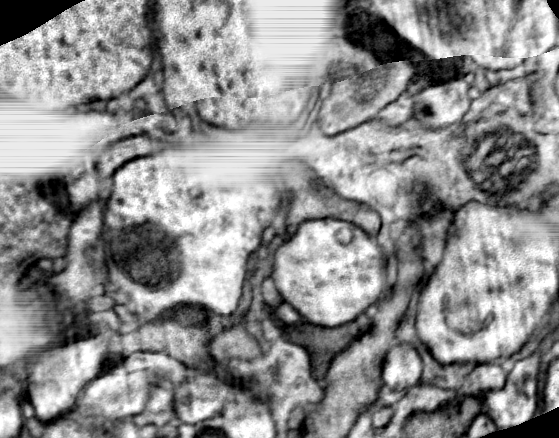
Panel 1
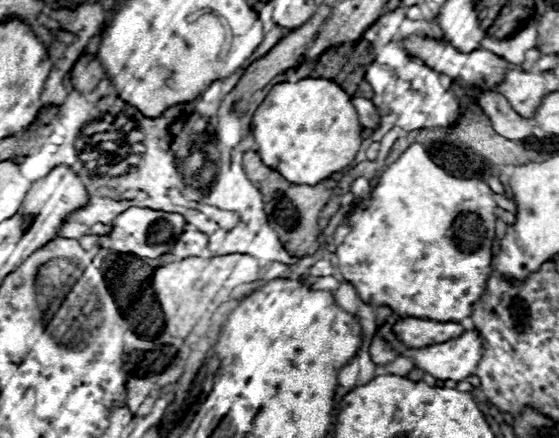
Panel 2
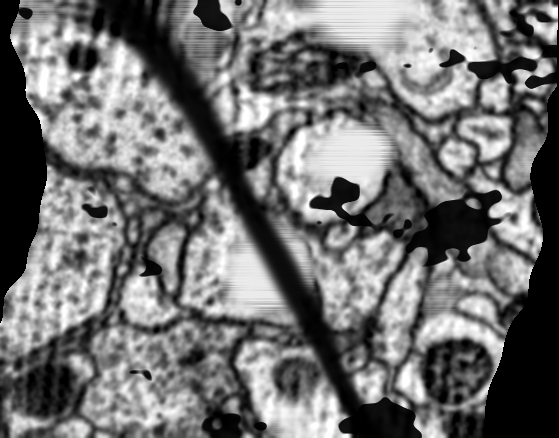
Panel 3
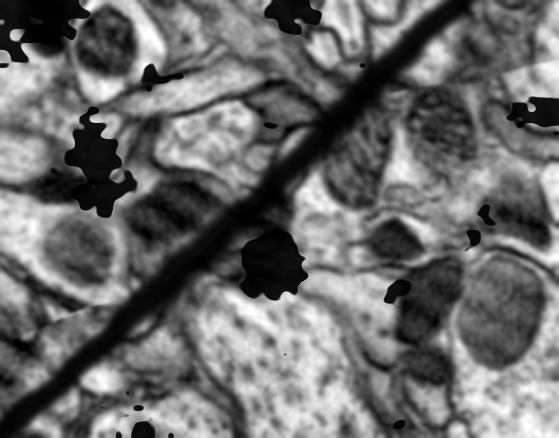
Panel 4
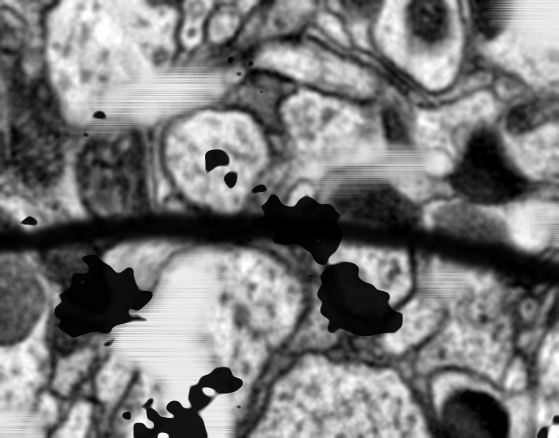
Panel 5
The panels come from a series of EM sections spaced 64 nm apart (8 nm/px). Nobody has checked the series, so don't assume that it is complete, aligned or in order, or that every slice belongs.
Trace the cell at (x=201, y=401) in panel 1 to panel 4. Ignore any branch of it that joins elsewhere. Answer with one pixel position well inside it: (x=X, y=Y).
(x=188, y=92)

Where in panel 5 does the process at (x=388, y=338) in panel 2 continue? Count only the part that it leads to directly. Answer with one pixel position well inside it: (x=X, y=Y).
(x=414, y=324)

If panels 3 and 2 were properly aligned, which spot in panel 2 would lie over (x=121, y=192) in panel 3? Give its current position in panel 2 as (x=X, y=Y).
(x=353, y=379)

